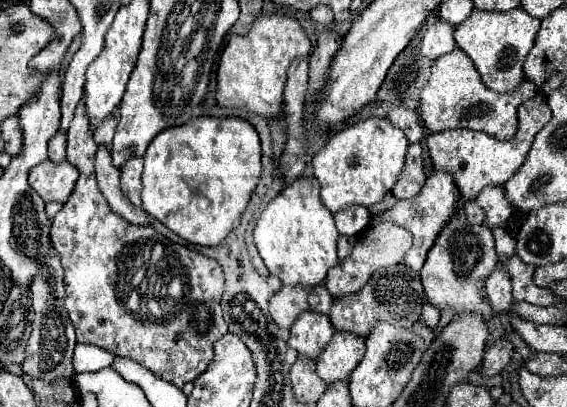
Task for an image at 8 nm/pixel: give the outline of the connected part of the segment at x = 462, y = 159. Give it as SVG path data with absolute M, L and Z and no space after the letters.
M537 93L535 97L521 103L517 109L517 117L519 117L519 127L515 137L509 141L497 141L481 131L475 133L471 129L439 131L427 137L427 147L429 147L429 157L433 161L433 167L437 171L449 171L453 175L453 181L465 201L477 199L477 195L489 185L503 185L523 165L535 133L543 129L551 119L551 109L547 105L545 95Z

